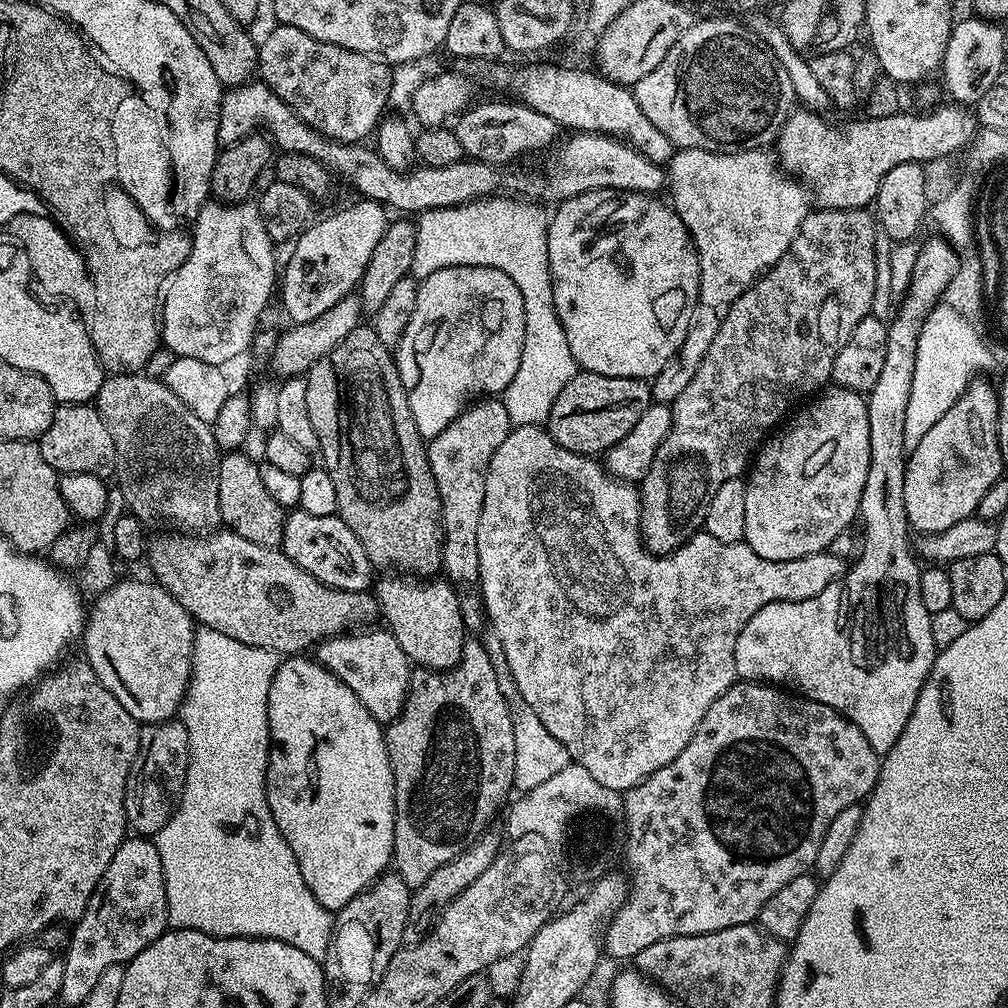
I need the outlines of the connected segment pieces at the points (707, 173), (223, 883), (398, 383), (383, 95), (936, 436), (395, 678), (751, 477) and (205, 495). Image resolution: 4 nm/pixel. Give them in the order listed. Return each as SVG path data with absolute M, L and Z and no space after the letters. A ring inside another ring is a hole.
M681 148L673 151L666 165L666 184L669 189L672 187L670 203L676 209L678 218L682 218L700 263L700 293L692 311L690 326L686 326L686 338L682 338L682 346L676 351L676 357L666 362L663 370L650 381L653 401L671 406L678 394L686 390L694 374L698 374L698 366L702 366L706 350L710 350L710 342L714 342L714 334L718 334L718 326L722 326L730 306L738 302L738 298L758 277L773 268L778 258L786 254L790 242L794 242L800 233L802 222L810 211L810 196L805 185L789 175L778 163L777 157L764 148L745 152Z
M200 626L196 629L194 638L194 650L192 651L192 677L188 683L188 692L184 695L184 703L180 705L178 719L186 726L186 734L190 742L188 751L188 769L186 770L186 782L176 803L176 811L173 812L170 822L162 826L154 837L154 843L158 850L158 858L162 858L162 874L166 882L166 902L168 903L168 922L172 928L189 928L199 932L209 932L211 936L250 936L253 940L277 940L286 942L296 949L302 950L302 954L310 954L310 958L324 961L326 950L332 947L333 913L323 908L310 894L310 886L302 878L302 870L294 858L294 850L282 838L274 818L270 814L270 806L266 798L266 770L268 769L268 695L270 694L270 682L274 682L274 674L279 666L281 657L274 652L265 652L262 648L246 646L238 642L238 638L226 638L226 634L218 634L218 630Z
M361 326L350 330L330 354L326 354L318 362L314 362L306 373L306 410L310 414L310 422L314 425L314 431L318 434L320 443L319 455L324 456L322 466L330 474L330 479L334 482L334 491L338 493L337 513L358 534L358 542L362 542L362 550L370 558L373 569L383 571L388 574L411 574L416 578L432 578L441 571L442 568L442 545L444 543L444 519L442 518L442 502L438 494L438 486L434 482L434 474L430 470L428 461L428 449L425 437L421 436L418 426L414 422L414 414L410 414L410 402L406 390L402 386L402 378L396 369L396 357L390 351L389 345L378 338L375 328L371 326Z
M282 23L258 44L258 76L314 130L344 144L364 142L375 133L392 92L393 69L375 56L310 38Z
M973 382L967 390L930 426L930 431L918 442L918 446L911 449L906 466L906 518L909 529L913 533L931 534L950 530L958 522L969 519L975 513L978 502L1005 475L1006 466L1002 462L1002 454L998 446L998 406L1000 397L997 389L988 384Z
M383 627L375 628L353 630L342 636L334 636L331 640L321 640L314 656L322 667L330 670L339 680L346 682L354 694L358 694L358 702L370 710L372 717L381 726L387 726L398 718L406 702L410 661L391 632ZM372 630L373 632L368 632Z
M833 387L831 391L805 403L799 409L801 412L791 417L792 425L788 432L781 434L777 444L772 438L765 439L747 473L743 543L748 544L754 554L770 558L770 562L786 562L829 551L833 542L845 535L852 523L857 523L860 515L862 486L866 486L866 470L870 470L868 402L861 393L845 388Z
M112 374L104 379L102 386L98 390L94 401L94 407L98 410L98 414L102 414L102 422L106 422L106 430L110 430L110 434L114 438L114 446L116 447L116 471L115 475L120 476L120 492L124 495L124 500L128 503L127 511L131 515L136 516L146 526L152 524L169 524L172 528L177 528L180 534L207 534L221 527L220 507L218 506L218 470L220 469L221 449L216 447L216 439L212 433L212 425L209 421L198 418L198 414L194 414L194 410L190 410L190 406L186 406L186 402L182 402L182 398L178 398L178 394L174 394L172 390L166 387L163 379L152 376L144 376L148 374Z

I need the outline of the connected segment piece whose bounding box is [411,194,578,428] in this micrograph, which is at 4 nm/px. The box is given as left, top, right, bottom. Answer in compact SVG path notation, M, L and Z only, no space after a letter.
M497 194L483 200L472 200L469 204L421 212L415 223L416 242L411 275L416 279L424 279L450 266L490 266L514 278L514 286L520 291L522 306L526 310L526 338L522 342L522 362L518 362L518 374L514 374L510 386L506 386L502 399L506 406L506 414L510 414L510 422L517 428L531 424L543 425L550 414L550 406L554 406L554 398L562 394L562 386L566 386L566 382L570 382L570 378L578 371L574 354L570 354L570 342L566 342L566 330L554 306L552 271L548 257L550 216L539 207L543 208L539 203L527 198Z

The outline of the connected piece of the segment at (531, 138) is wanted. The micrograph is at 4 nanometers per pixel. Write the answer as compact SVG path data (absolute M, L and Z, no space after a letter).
M498 98L493 104L473 103L471 107L460 113L454 124L458 142L462 142L465 157L474 160L485 160L487 164L508 166L511 160L519 156L528 156L531 152L540 152L543 148L551 149L557 143L558 126L554 118L546 118L546 114L538 114L530 106L519 102L507 104L504 98Z

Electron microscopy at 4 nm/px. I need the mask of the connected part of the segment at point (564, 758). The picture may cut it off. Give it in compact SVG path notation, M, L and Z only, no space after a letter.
M485 627L480 634L480 641L483 649L486 650L493 663L494 674L497 675L498 690L507 700L507 706L510 710L510 718L514 725L514 744L515 744L515 782L514 786L517 791L526 793L532 788L536 788L543 782L547 781L562 769L572 763L569 751L566 746L562 745L558 739L542 724L533 707L522 697L521 691L518 690L517 683L510 671L509 662L506 661L506 654L502 647L502 641L499 639L498 630L492 627Z

